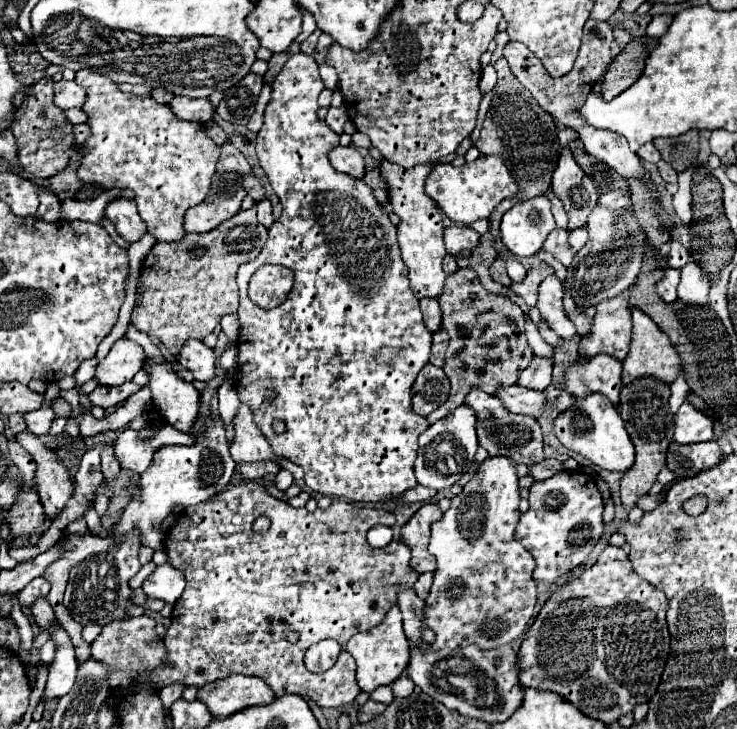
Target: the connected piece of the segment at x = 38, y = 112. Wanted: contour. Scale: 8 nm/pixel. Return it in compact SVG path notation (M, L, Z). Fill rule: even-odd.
M41 79L33 85L33 95L25 95L23 105L15 113L13 121L13 135L17 139L17 153L21 167L29 171L37 179L49 179L65 169L69 163L71 151L75 149L73 143L73 125L65 119L63 111L53 103L53 81Z

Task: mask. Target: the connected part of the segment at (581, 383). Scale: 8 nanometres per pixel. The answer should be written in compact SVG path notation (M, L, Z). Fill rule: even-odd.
M595 355L589 363L581 365L581 363L571 363L565 367L565 381L563 381L565 391L575 393L575 397L585 397L585 395L593 395L593 393L601 393L607 399L611 399L613 407L617 407L619 403L619 393L621 393L621 363L609 355Z

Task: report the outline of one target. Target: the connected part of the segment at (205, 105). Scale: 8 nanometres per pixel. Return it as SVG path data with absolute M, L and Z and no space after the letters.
M173 97L169 103L173 113L179 119L195 121L195 123L209 123L215 115L215 107L209 103L209 99L187 99L187 97Z

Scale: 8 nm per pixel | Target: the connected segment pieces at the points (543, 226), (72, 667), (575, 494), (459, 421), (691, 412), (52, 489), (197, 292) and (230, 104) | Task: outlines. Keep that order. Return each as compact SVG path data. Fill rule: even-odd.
M543 195L513 205L501 221L503 243L519 259L535 255L553 229L555 219L551 203Z
M55 623L49 629L49 635L59 645L59 649L57 649L55 661L49 667L49 679L47 679L43 701L59 699L65 693L69 693L75 685L75 675L77 675L77 659L75 659L73 643L65 633L65 629Z
M561 471L529 489L529 511L515 527L515 539L535 559L535 581L555 581L581 565L603 535L603 499L597 483L583 471Z
M461 405L445 419L433 423L419 437L419 455L415 461L415 477L421 485L433 489L445 489L455 485L473 465L473 457L477 451L477 435L475 435L475 413L471 407Z
M683 403L675 415L675 441L691 445L713 439L713 421L697 411L691 403Z
M21 431L15 435L15 439L33 455L37 463L37 469L35 469L37 493L45 513L51 517L51 521L55 521L59 511L71 499L71 493L73 493L71 473L67 465L57 457L57 451L53 447L47 447L31 431Z
M255 207L239 211L209 233L187 233L177 243L157 243L141 263L139 303L131 323L149 337L157 337L173 355L187 339L203 339L221 317L239 307L235 275L239 265L253 261L267 241L267 229L257 223Z
M249 73L237 85L225 91L223 101L217 105L217 115L233 125L247 125L255 113L255 103L263 87L263 77Z

